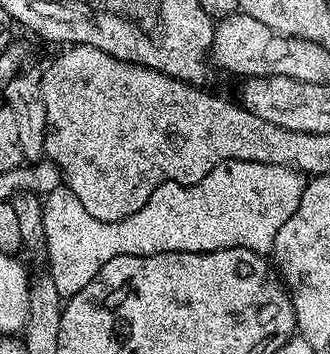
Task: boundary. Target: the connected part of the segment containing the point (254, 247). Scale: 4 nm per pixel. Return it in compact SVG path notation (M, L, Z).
M227 160L224 164L212 167L205 178L195 184L178 184L170 180L168 184L157 186L153 194L133 214L117 222L101 222L77 202L77 198L66 186L53 190L43 200L43 221L45 222L45 257L51 266L49 274L53 278L53 286L57 286L57 294L70 298L85 290L93 278L97 278L97 270L105 266L105 262L118 256L152 256L162 252L212 252L222 248L244 248L250 252L267 254L271 252L273 242L277 238L277 230L293 218L293 210L301 202L301 194L305 190L307 180L304 173L296 168L286 168L265 162L249 162L248 160Z

